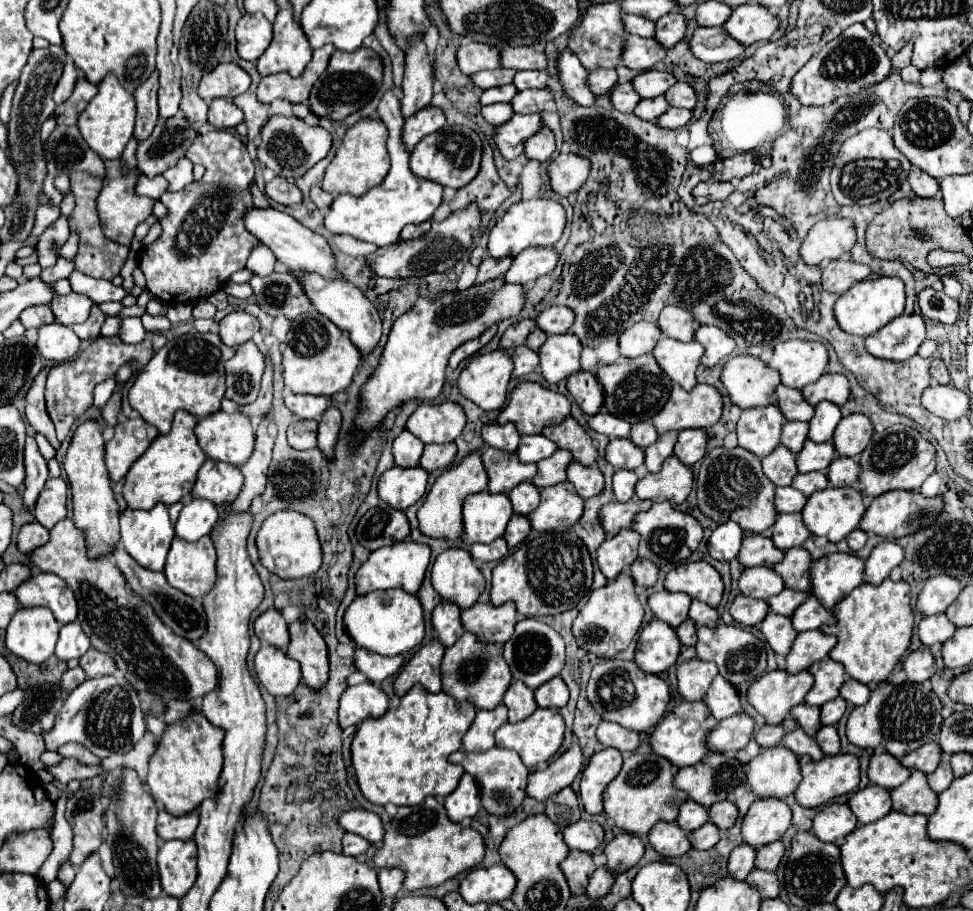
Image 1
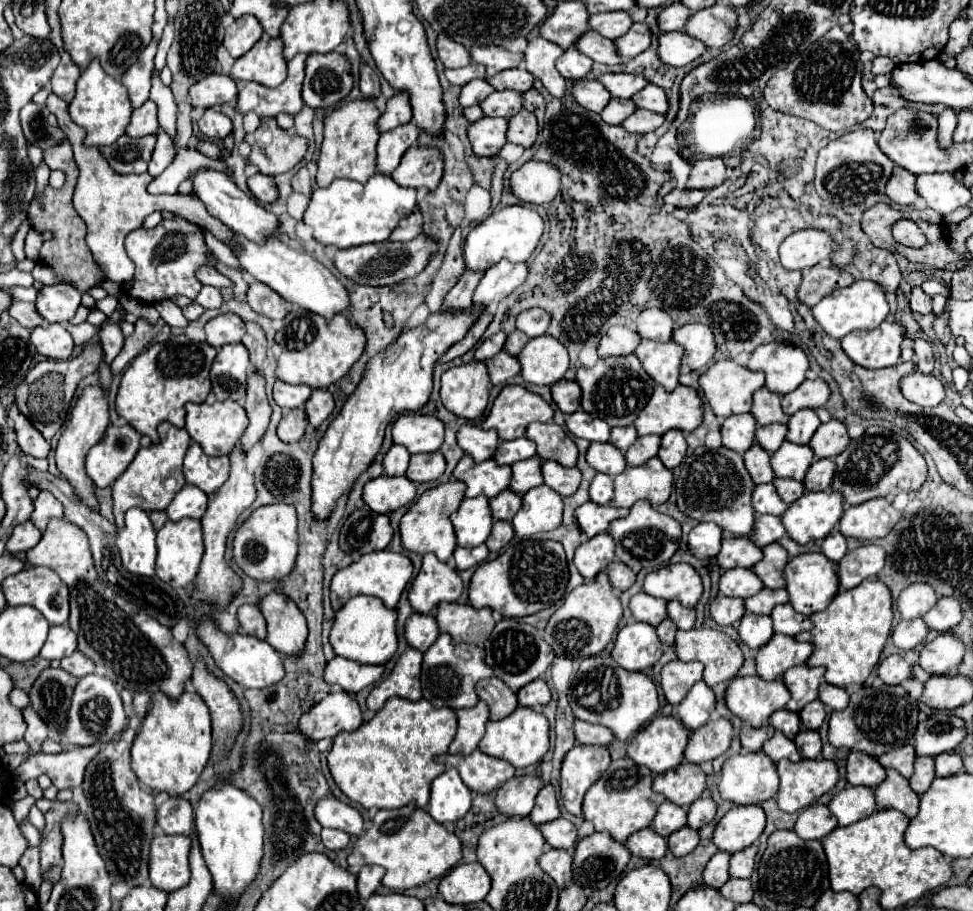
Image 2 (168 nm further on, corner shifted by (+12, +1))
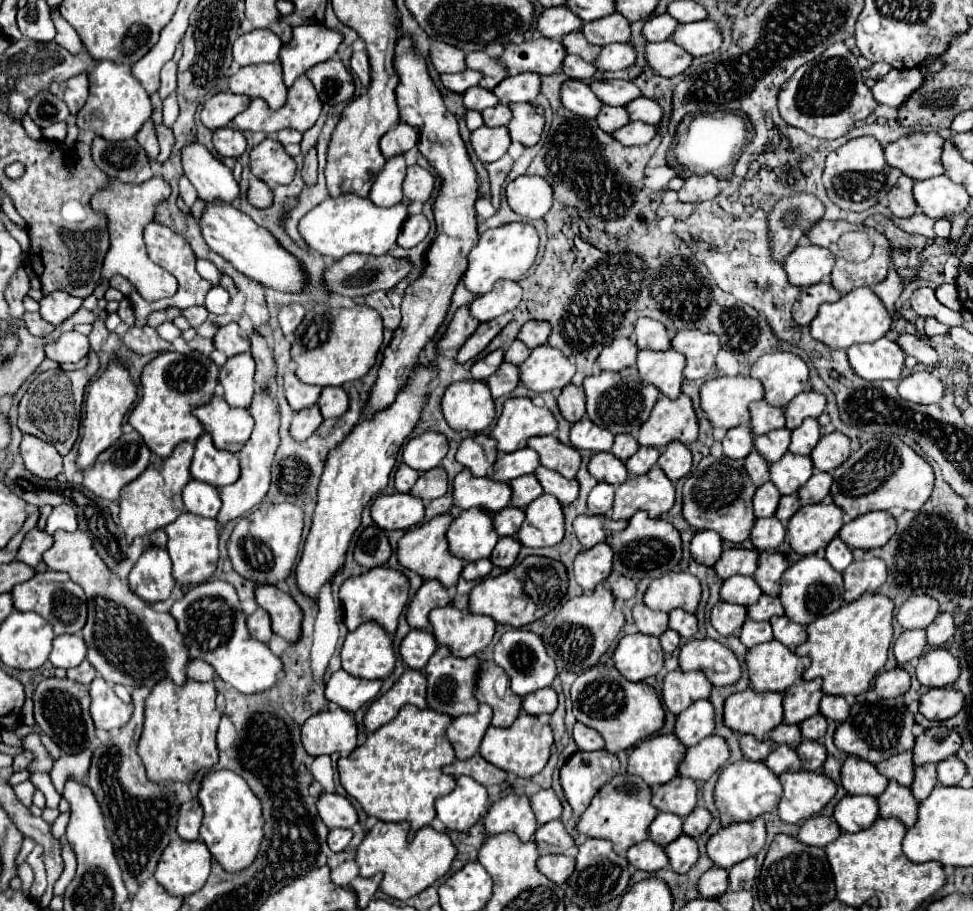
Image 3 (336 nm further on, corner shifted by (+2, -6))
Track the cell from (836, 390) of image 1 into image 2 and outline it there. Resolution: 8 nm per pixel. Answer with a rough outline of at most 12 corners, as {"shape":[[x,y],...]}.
{"shape":[[806,379],[782,397],[782,409],[818,409],[830,397],[822,379]]}

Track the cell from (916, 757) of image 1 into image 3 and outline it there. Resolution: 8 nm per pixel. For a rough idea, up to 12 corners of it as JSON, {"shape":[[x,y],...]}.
{"shape":[[912,752],[876,764],[880,774],[902,786],[914,782]]}

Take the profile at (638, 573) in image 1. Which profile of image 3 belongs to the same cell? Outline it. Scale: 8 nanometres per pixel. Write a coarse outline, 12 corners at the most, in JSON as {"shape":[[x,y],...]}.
{"shape":[[612,572],[606,578],[618,600],[636,594],[636,582]]}

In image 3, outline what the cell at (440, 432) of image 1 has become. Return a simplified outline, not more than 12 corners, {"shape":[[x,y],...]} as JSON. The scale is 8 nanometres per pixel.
{"shape":[[440,432],[414,436],[402,458],[418,472],[440,466],[448,440]]}

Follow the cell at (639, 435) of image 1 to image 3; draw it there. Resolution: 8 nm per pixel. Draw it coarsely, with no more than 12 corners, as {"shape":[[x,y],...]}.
{"shape":[[628,434],[614,438],[612,454],[628,460],[640,448],[638,440]]}

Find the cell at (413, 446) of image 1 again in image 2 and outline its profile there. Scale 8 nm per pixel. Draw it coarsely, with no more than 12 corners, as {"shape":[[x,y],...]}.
{"shape":[[392,445],[384,457],[388,477],[404,475],[410,453]]}

